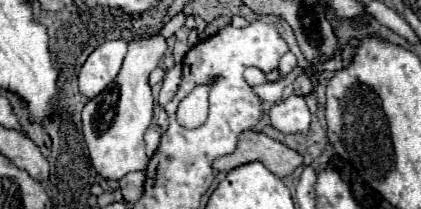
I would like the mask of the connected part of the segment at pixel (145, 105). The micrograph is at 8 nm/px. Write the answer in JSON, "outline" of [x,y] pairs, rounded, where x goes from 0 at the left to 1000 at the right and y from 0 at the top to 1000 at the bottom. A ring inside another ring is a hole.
{"outline":[[[375,148],[314,187],[304,206],[304,254],[271,397],[257,407],[238,455],[214,474],[195,522],[200,665],[214,722],[214,761],[223,809],[247,856],[280,866],[309,818],[342,818],[352,789],[352,751],[342,722],[342,636],[356,608],[366,550],[366,464],[352,368],[371,330],[375,292],[394,263],[394,244],[399,196]]]}

